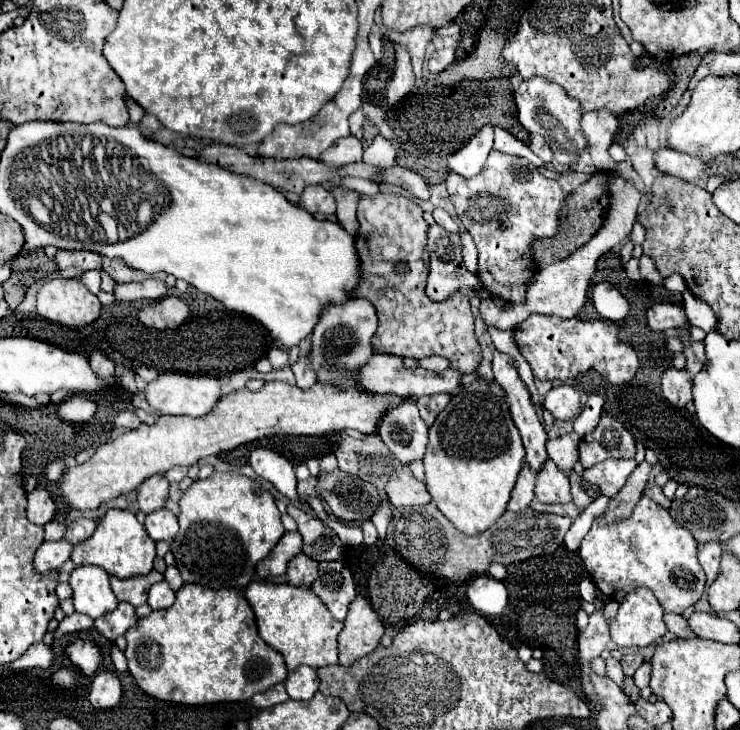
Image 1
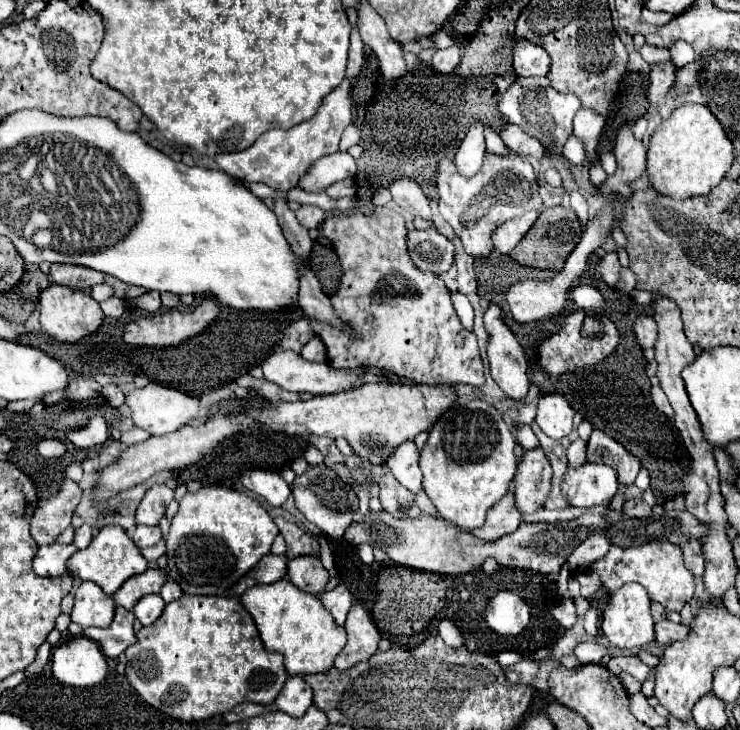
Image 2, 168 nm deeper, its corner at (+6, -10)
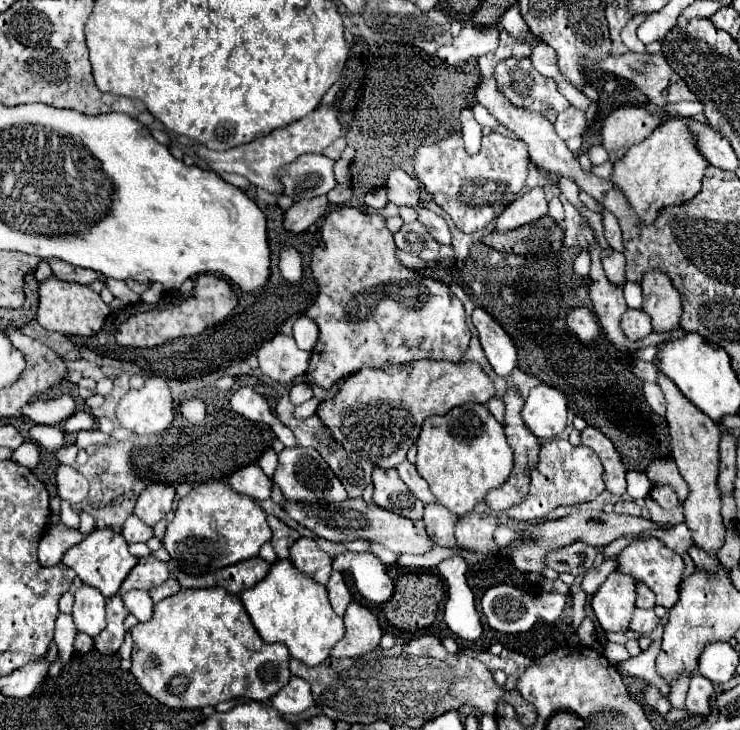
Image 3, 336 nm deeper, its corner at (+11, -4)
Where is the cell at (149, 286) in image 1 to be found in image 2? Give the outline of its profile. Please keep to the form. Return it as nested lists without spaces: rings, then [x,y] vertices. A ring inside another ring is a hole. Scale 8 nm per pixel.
[[[146,292],[144,296],[132,300],[134,306],[138,306],[140,310],[146,310],[146,312],[156,312],[160,308],[160,294],[158,292]]]

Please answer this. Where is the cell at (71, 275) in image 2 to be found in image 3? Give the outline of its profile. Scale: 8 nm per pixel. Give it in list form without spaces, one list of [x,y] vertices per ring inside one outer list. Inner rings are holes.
[[[47,260],[51,270],[53,270],[53,276],[55,278],[61,278],[65,282],[77,282],[77,284],[91,284],[95,278],[99,278],[97,272],[93,270],[83,270],[83,268],[77,268],[77,266],[71,266],[71,264],[65,264],[63,260]]]

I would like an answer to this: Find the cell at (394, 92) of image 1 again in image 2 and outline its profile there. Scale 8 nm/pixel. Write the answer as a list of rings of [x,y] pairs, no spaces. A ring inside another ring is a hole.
[[[368,2],[358,4],[358,28],[362,42],[374,50],[386,82],[394,82],[402,78],[402,74],[408,74],[402,44],[390,38],[384,20],[372,10]]]

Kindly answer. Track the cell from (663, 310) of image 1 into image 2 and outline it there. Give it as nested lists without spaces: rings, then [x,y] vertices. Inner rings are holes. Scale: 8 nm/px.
[[[638,316],[636,324],[634,324],[634,334],[638,338],[638,344],[642,348],[652,348],[656,338],[658,338],[658,328],[652,316]]]

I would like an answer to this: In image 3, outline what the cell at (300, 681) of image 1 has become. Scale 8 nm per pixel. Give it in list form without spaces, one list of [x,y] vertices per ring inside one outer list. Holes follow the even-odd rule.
[[[291,678],[275,696],[273,706],[283,714],[299,714],[305,712],[309,706],[313,706],[311,688],[301,678]]]

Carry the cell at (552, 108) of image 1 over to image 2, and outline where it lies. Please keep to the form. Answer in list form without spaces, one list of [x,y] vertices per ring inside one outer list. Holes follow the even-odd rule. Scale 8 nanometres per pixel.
[[[516,78],[512,86],[498,98],[498,108],[504,118],[520,126],[528,136],[534,136],[542,142],[552,156],[562,156],[564,144],[572,134],[572,118],[580,108],[580,100],[574,94],[560,94],[550,86],[548,78]]]

